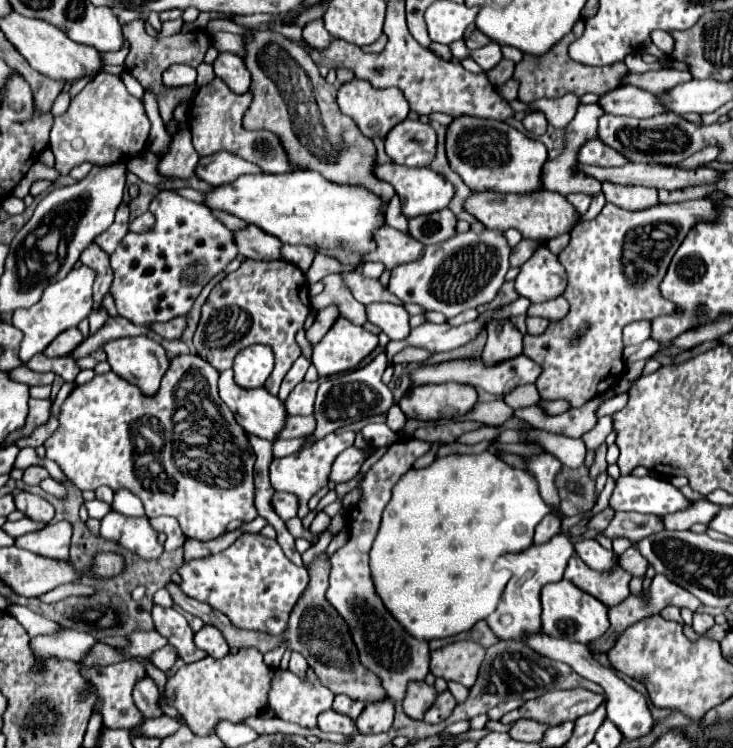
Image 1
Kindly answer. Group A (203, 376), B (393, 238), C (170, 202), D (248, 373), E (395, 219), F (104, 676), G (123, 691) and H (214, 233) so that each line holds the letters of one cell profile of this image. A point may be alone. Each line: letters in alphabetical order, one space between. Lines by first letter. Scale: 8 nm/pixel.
A
B
C H
D
E
F G

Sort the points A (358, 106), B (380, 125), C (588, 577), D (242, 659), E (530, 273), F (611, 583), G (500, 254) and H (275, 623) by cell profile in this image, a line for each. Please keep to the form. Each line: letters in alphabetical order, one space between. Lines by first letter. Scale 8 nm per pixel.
A B
C F
D
E
G
H

